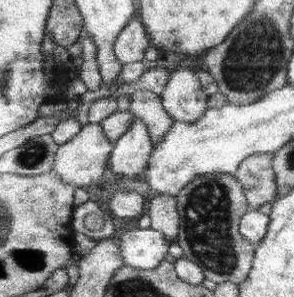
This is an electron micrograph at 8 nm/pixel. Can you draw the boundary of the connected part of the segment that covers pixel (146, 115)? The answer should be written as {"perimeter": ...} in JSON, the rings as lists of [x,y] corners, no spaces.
{"perimeter":[[[138,91],[130,94],[130,111],[149,125],[155,143],[162,143],[177,121],[165,108],[162,94],[154,91]]]}

